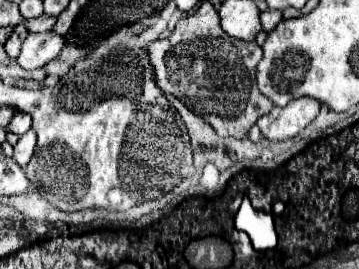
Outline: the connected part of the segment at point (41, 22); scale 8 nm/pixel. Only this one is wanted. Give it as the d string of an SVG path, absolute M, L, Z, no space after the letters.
M40 16L36 20L30 20L28 22L28 30L40 30L40 32L46 32L46 30L52 30L56 24L56 20L52 20L52 16Z

